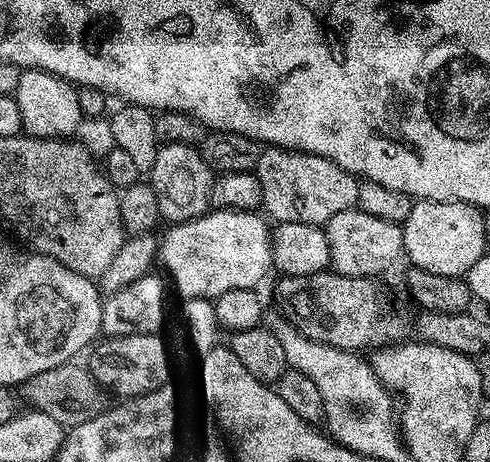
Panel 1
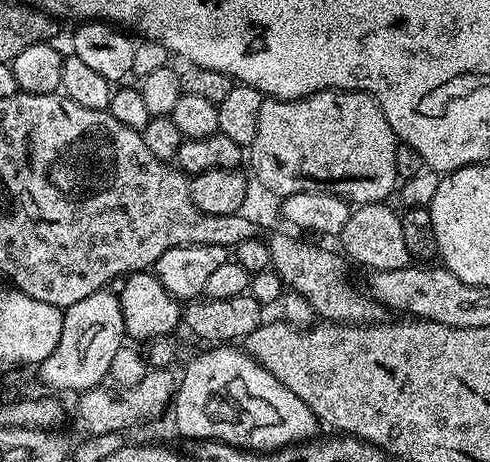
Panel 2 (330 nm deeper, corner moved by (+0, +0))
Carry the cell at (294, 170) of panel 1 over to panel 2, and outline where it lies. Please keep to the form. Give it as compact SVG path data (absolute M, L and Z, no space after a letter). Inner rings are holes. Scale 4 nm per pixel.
M315 92L301 100L266 98L258 110L258 134L250 146L251 175L283 198L299 192L329 192L353 205L379 204L398 188L394 154L398 141L386 114L366 92Z

